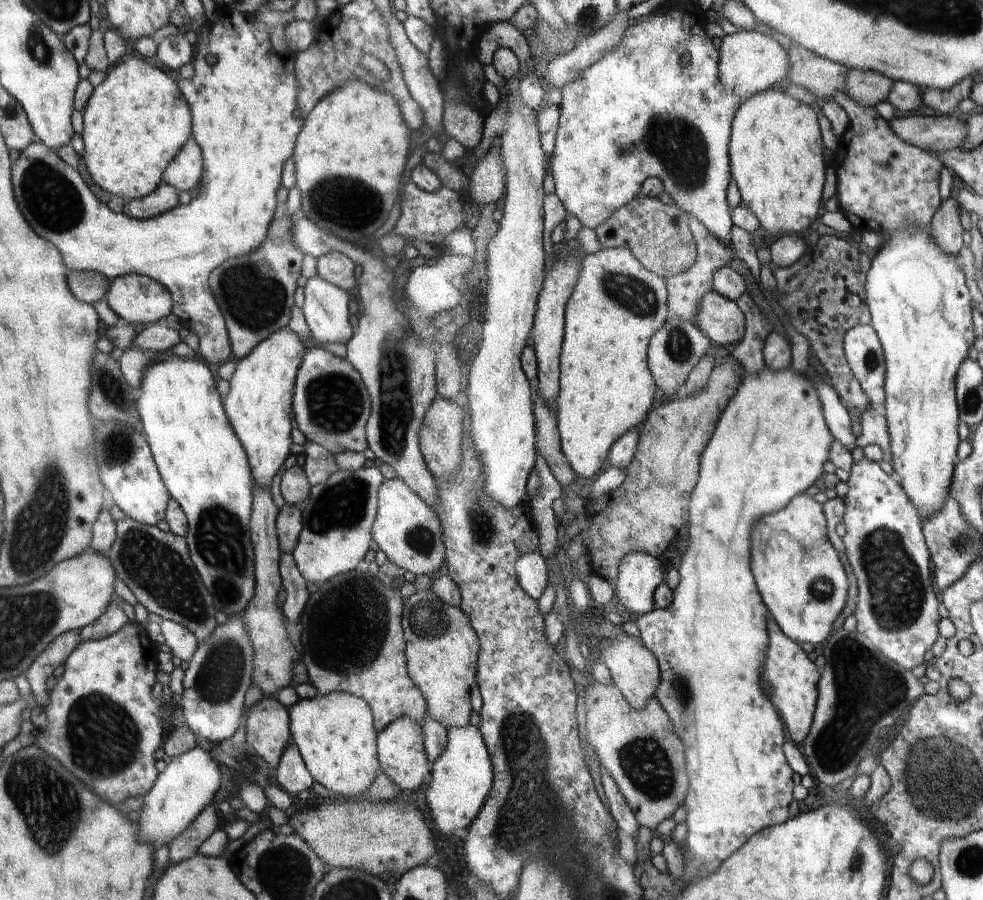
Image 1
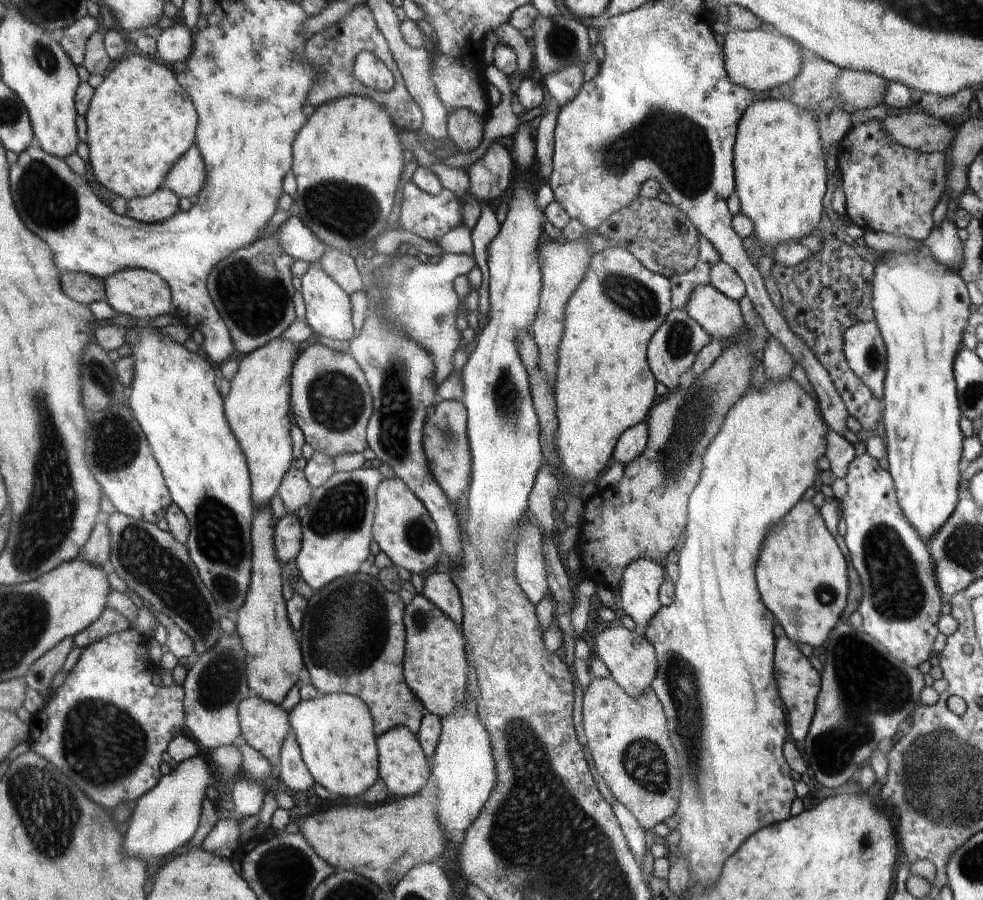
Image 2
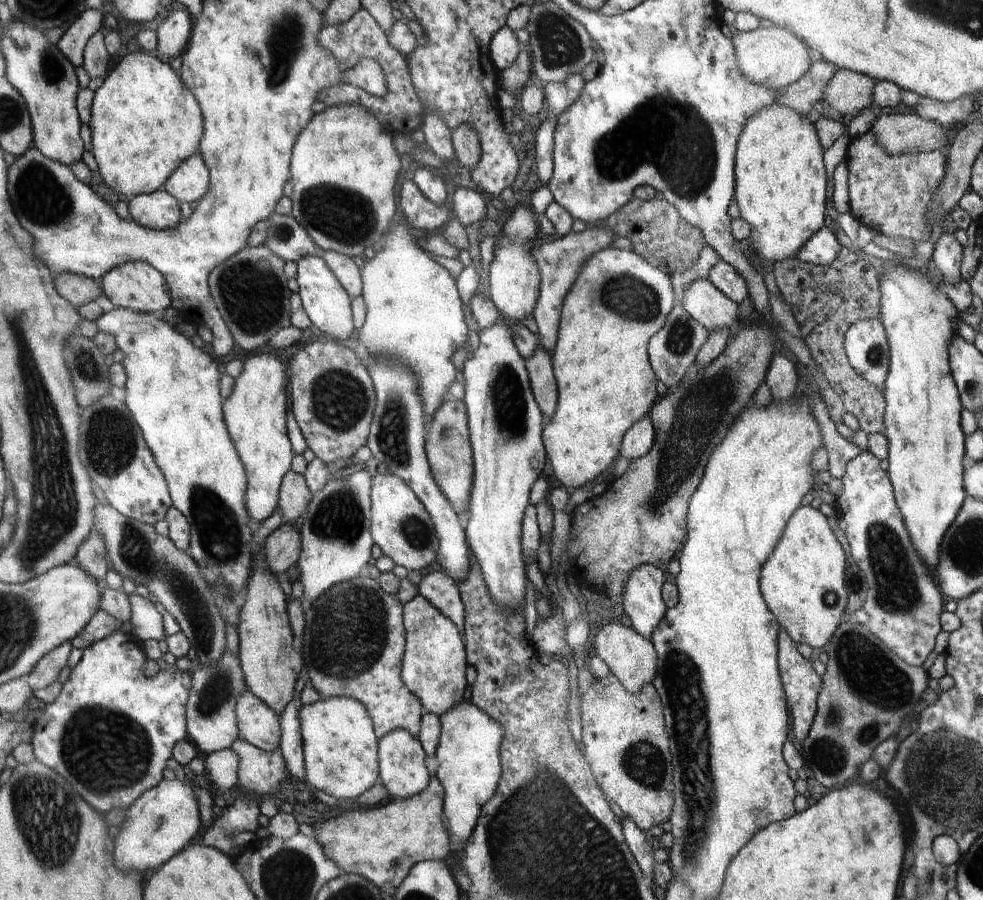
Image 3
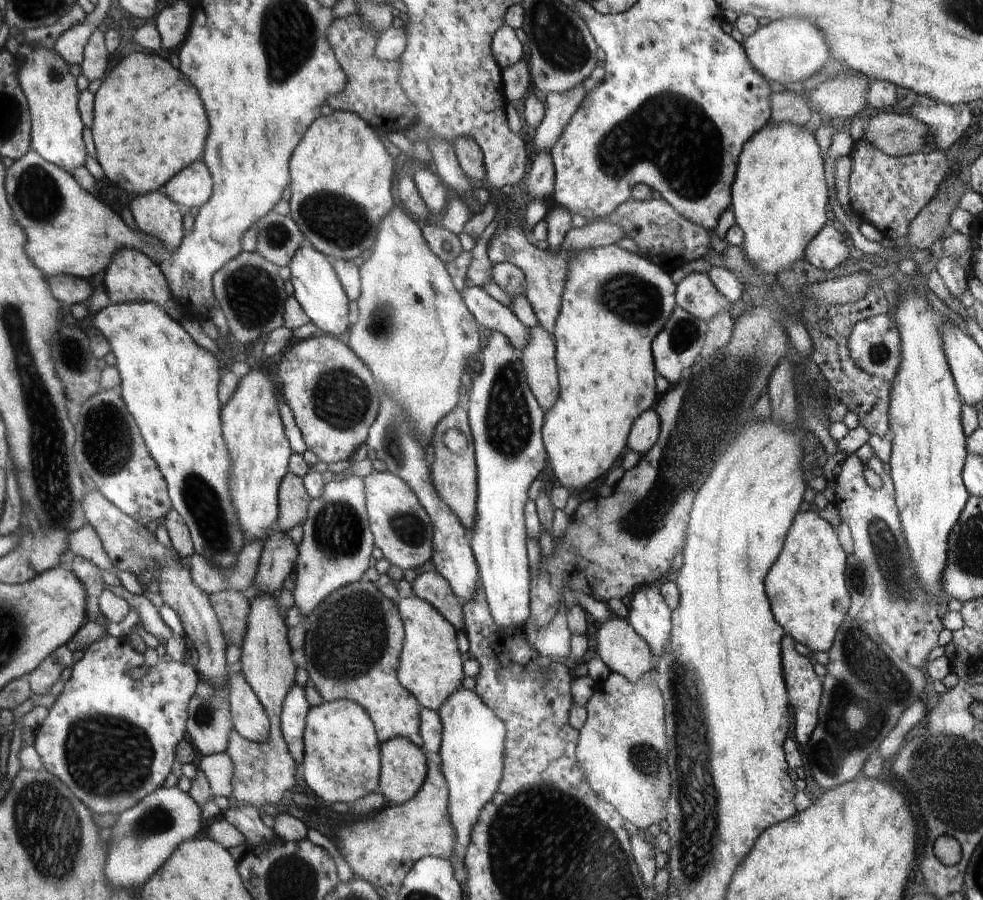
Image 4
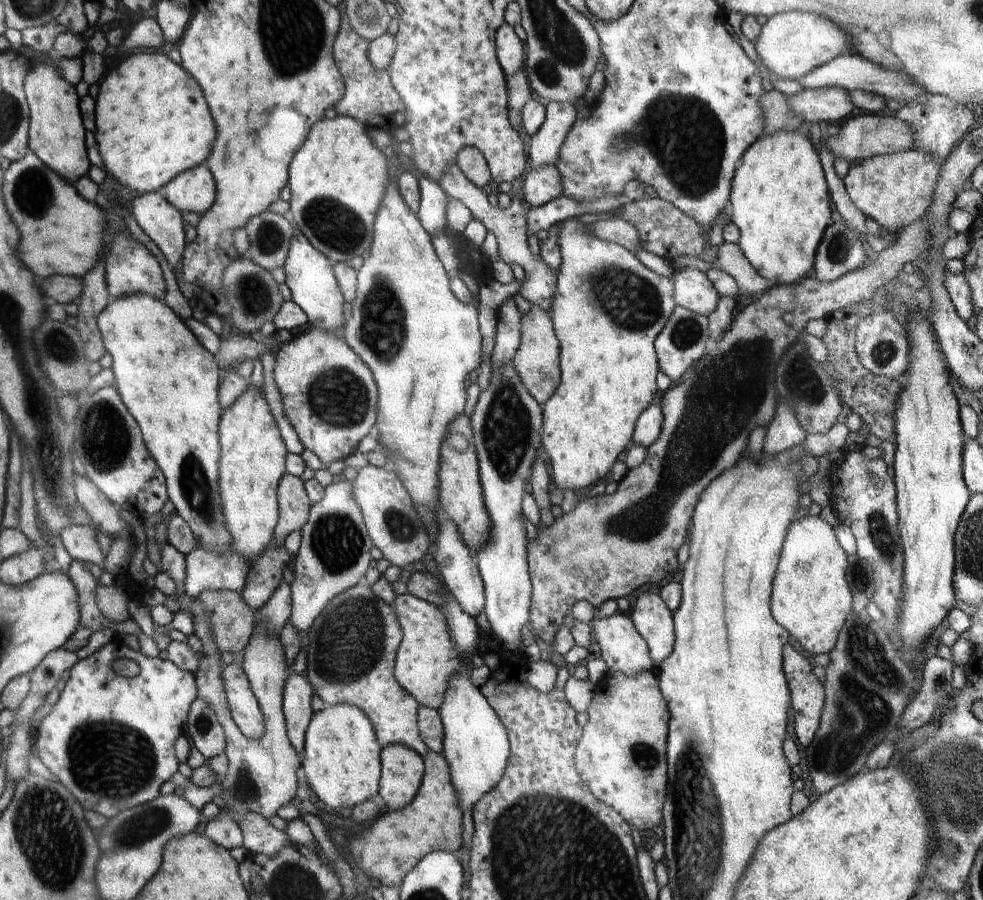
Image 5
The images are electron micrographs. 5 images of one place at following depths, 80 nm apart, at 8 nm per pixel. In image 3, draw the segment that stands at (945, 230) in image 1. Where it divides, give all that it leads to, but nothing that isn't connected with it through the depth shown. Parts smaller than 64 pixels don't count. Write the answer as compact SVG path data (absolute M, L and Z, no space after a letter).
M942 233L935 242L932 260L946 283L957 283L961 278L963 246L952 233Z

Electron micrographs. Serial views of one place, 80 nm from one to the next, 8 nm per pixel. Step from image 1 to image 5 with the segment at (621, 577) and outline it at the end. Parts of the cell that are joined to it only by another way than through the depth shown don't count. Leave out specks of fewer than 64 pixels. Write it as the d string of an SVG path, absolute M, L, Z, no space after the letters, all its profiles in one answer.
M640 593L628 613L637 631L646 640L655 668L666 660L675 641L673 610L660 594Z

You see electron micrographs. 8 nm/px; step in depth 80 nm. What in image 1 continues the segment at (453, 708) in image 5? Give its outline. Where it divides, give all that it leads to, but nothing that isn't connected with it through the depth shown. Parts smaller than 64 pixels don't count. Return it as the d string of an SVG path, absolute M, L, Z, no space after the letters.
M473 725L447 728L446 746L433 763L431 782L422 798L434 817L435 826L444 836L460 828L468 830L494 782L495 772L481 729Z

